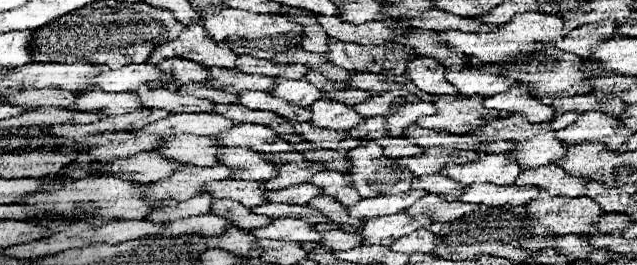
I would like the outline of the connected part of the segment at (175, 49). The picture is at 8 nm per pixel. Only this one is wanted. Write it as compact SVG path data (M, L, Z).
M189 25L175 41L159 45L151 55L151 63L159 63L167 57L187 57L207 67L231 67L239 59L227 41L213 41L213 37L207 37L207 31L199 25Z

